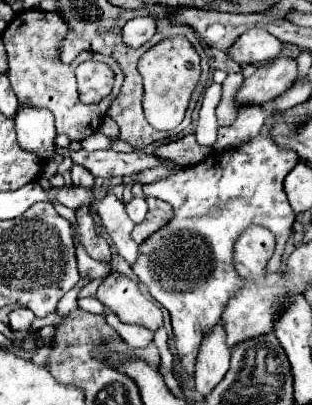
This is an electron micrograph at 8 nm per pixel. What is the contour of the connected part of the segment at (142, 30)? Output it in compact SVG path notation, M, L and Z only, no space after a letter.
M154 16L137 17L125 25L123 41L127 41L127 45L131 47L141 47L153 37L155 31L157 31L157 21Z

